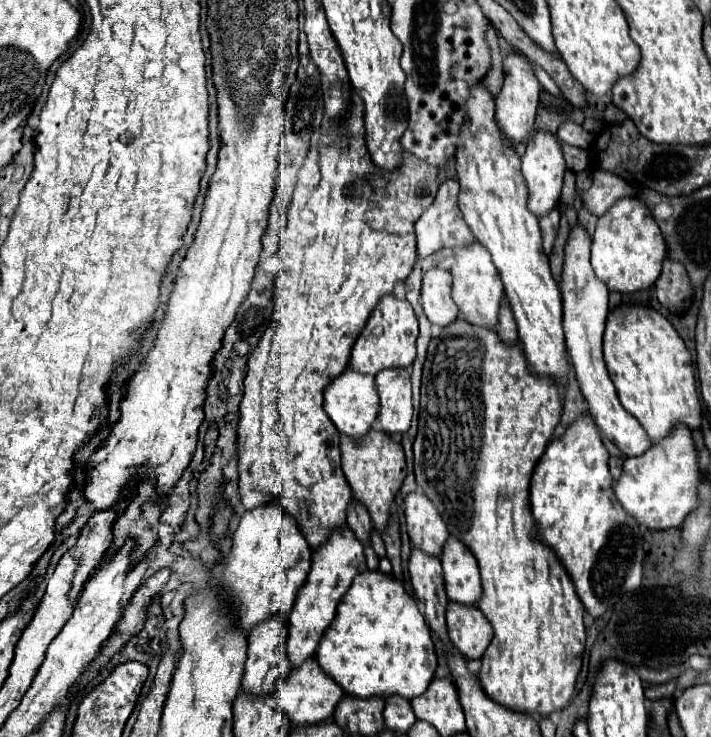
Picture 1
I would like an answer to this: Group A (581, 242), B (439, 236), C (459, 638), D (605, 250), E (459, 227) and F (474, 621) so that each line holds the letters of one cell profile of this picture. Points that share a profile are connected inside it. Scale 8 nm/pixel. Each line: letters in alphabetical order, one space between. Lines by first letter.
A
B E
C F
D

